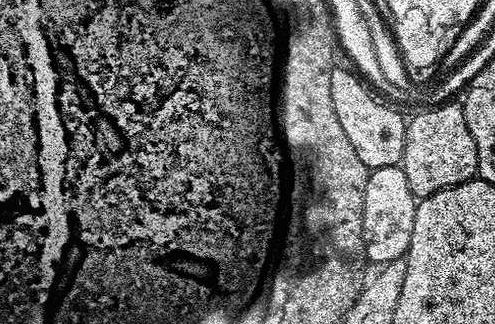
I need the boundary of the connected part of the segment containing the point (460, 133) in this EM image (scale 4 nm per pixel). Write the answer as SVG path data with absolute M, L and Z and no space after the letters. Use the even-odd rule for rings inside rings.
M448 101L428 108L428 111L419 111L412 119L406 120L404 133L401 166L407 178L406 190L411 190L416 200L474 179L479 170L477 145L473 141L473 133L469 133L462 106Z

